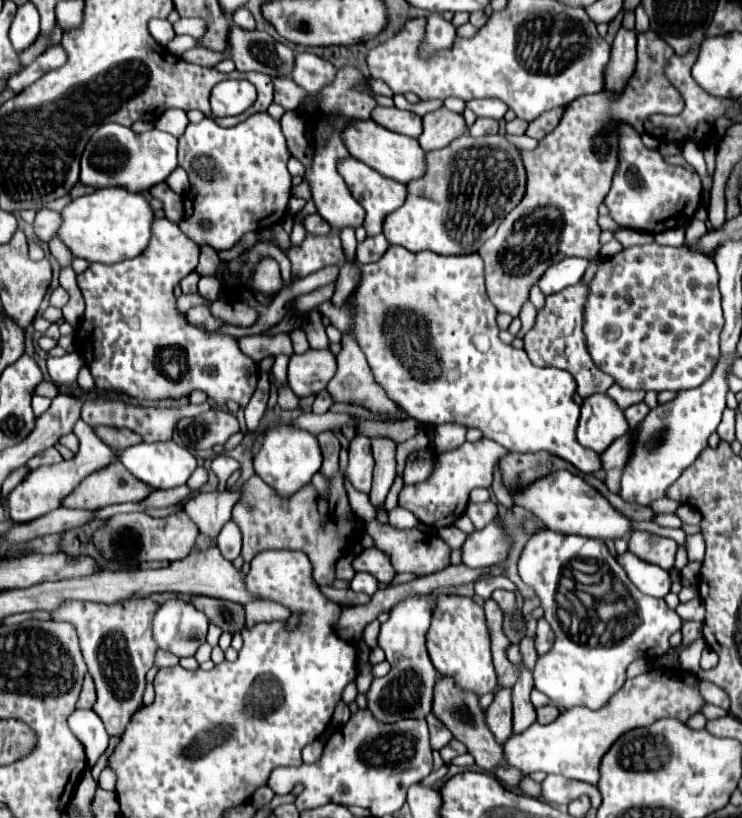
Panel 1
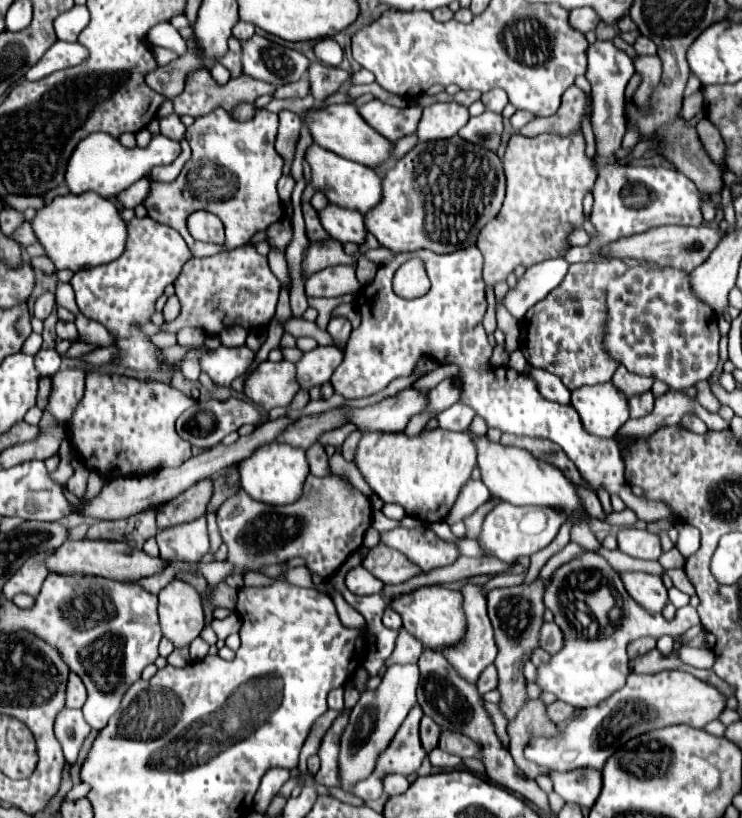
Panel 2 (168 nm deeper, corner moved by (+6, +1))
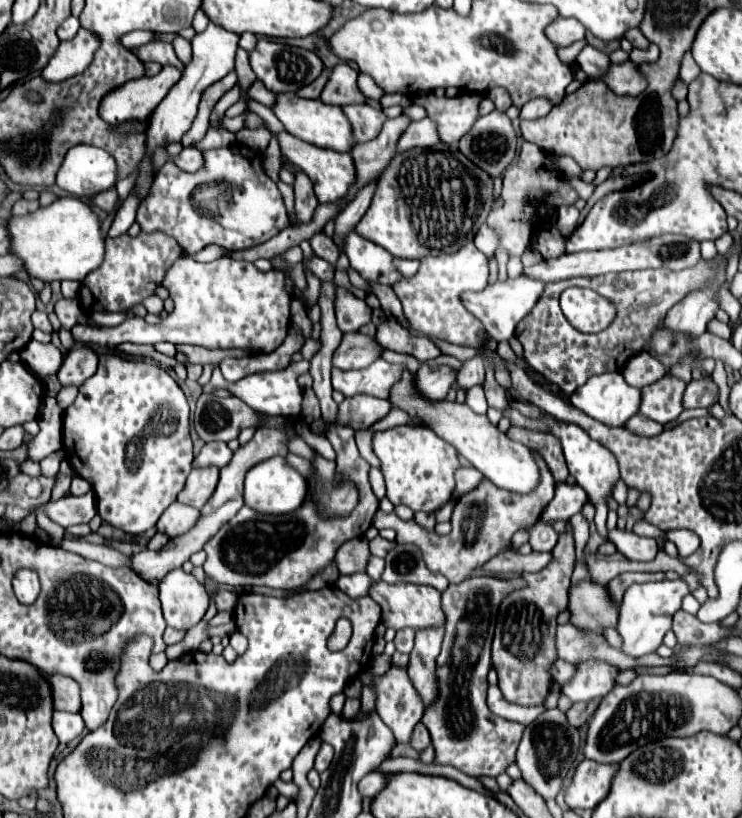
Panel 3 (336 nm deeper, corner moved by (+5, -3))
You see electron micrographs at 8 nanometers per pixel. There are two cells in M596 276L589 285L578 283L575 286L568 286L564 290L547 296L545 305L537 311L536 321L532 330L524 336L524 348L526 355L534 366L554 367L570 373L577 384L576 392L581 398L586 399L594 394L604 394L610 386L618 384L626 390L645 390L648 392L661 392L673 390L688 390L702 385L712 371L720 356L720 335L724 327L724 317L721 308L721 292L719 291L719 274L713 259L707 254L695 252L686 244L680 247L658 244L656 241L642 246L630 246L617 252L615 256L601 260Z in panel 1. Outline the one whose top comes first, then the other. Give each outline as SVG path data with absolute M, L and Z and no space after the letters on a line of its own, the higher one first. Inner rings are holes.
M656 241L642 246L630 246L623 248L617 252L615 256L601 260L600 267L596 276L589 283L589 291L587 300L583 309L583 327L588 352L590 353L592 362L601 370L603 374L609 374L614 379L615 384L625 388L626 390L645 390L648 392L661 392L673 390L688 390L697 388L702 385L712 371L720 356L720 335L724 327L724 317L721 308L721 292L719 291L719 274L714 264L713 259L707 254L695 252L686 244L680 247L666 246L658 244Z
M578 283L564 290L547 296L545 305L537 311L536 321L532 330L524 336L526 355L534 366L554 367L570 373L577 384L576 392L586 399L594 394L604 394L614 385L609 374L603 374L588 352L586 339L582 331L583 309L587 300L589 285Z

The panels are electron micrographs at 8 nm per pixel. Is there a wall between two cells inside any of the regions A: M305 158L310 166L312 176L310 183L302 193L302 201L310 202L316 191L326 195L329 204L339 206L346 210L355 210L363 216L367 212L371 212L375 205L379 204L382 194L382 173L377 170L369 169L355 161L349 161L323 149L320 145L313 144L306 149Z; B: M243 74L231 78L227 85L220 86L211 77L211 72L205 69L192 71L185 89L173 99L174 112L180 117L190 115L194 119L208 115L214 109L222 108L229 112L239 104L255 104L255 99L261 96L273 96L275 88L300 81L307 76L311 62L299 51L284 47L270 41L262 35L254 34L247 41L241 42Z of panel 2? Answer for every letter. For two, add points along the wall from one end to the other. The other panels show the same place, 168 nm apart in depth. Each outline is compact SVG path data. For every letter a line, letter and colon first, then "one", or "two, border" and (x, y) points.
A: one
B: two, border (243, 74), (245, 73), (263, 80), (274, 88)

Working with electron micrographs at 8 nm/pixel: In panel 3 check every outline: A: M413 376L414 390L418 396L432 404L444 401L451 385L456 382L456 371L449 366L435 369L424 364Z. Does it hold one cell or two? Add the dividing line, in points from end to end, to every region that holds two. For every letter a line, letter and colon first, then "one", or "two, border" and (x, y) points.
A: one

